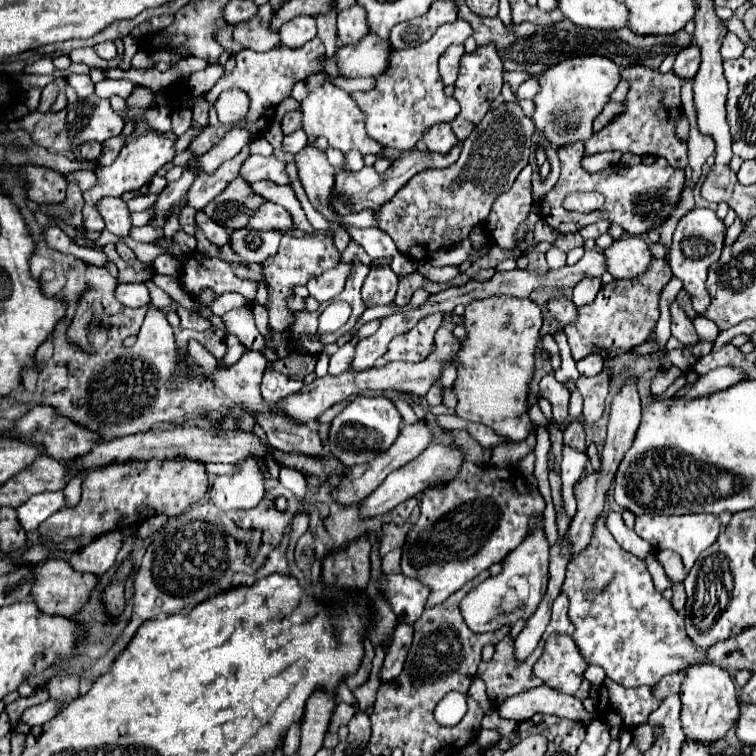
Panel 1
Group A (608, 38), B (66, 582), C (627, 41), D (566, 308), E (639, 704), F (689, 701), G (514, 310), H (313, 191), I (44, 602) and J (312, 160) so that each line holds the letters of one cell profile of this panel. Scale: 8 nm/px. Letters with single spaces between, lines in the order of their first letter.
A C
B I
D
E
F
G
H J

